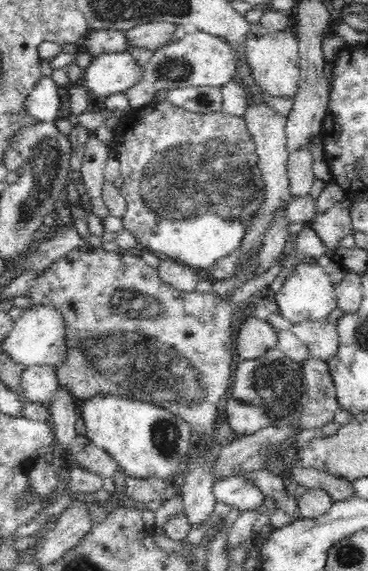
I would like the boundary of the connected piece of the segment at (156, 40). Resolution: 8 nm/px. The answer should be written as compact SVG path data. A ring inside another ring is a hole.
M174 21L140 24L128 31L128 37L132 39L132 48L148 47L158 49L172 42L178 28L180 26Z

